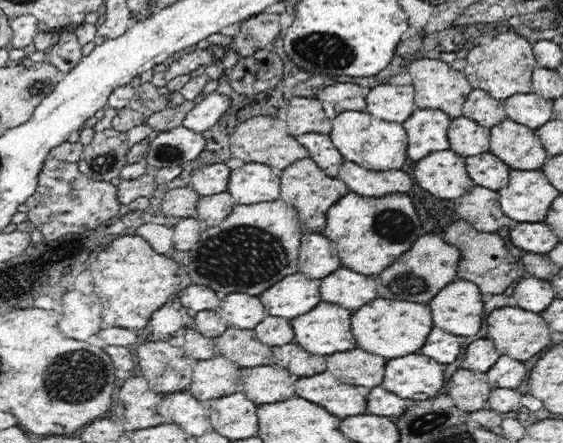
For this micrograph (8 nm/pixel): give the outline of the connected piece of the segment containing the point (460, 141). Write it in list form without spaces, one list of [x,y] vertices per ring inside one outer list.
[[[463,115],[451,120],[448,129],[450,149],[465,159],[490,150],[490,129]]]

